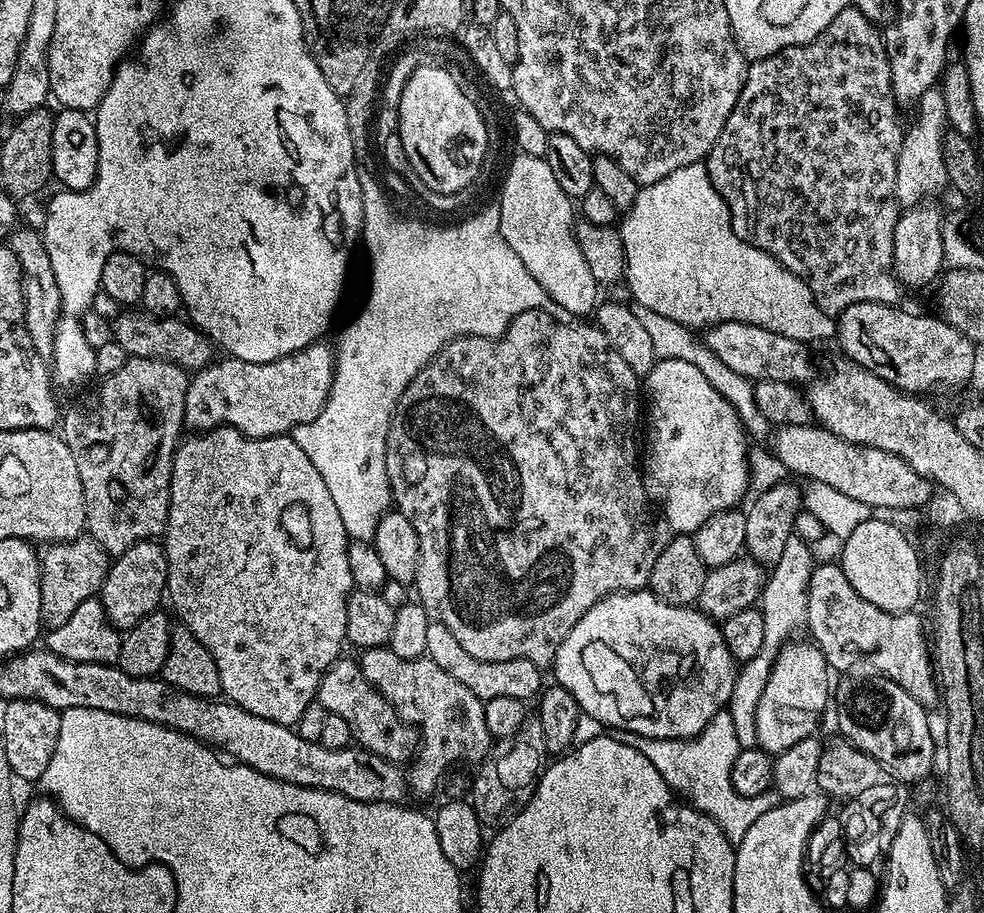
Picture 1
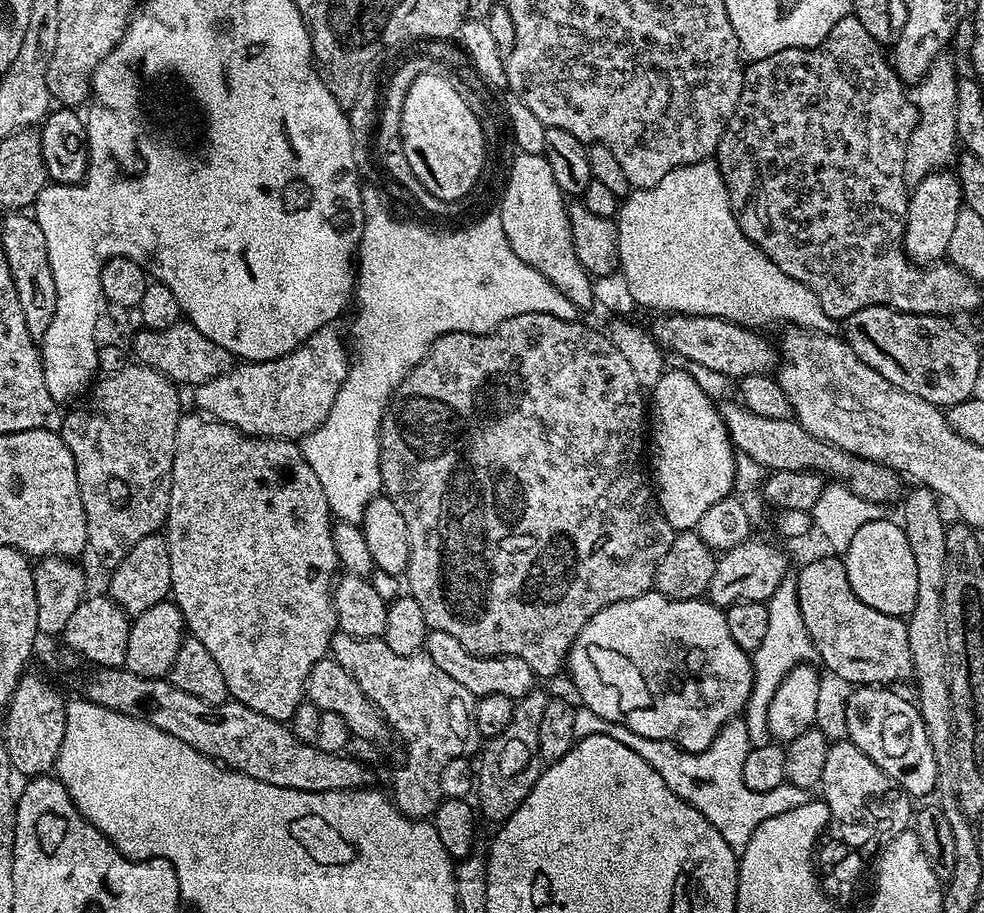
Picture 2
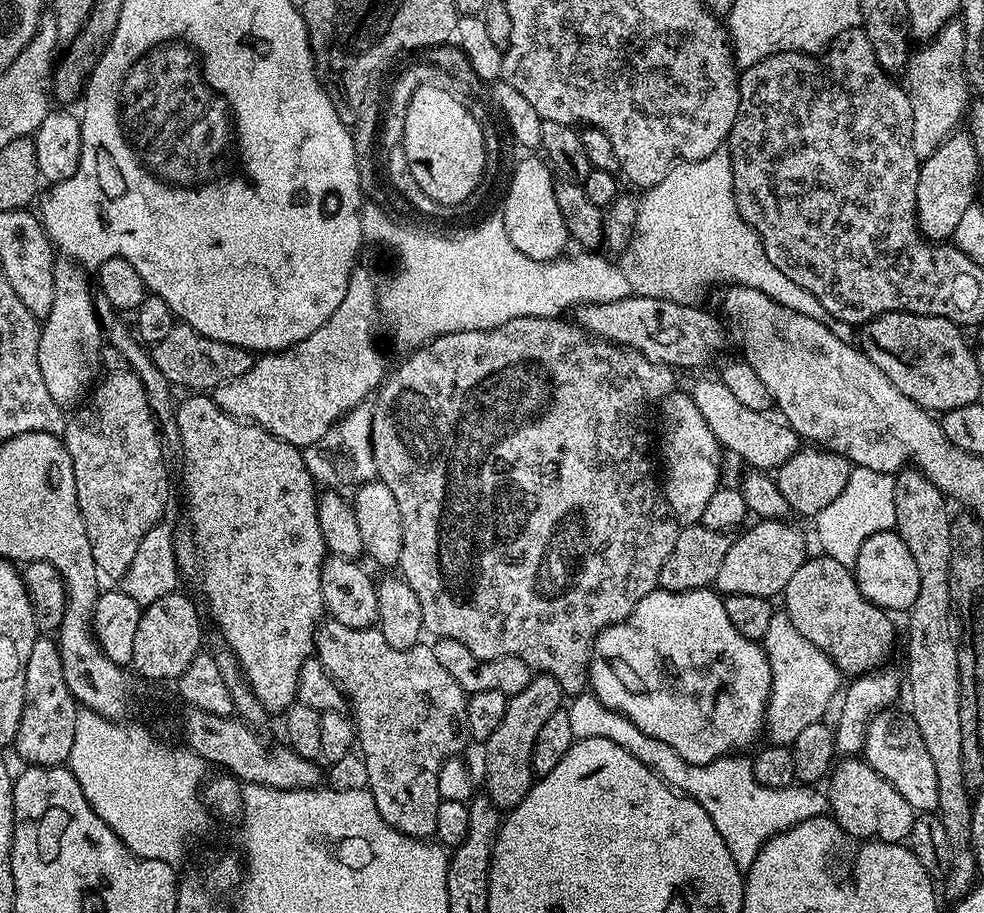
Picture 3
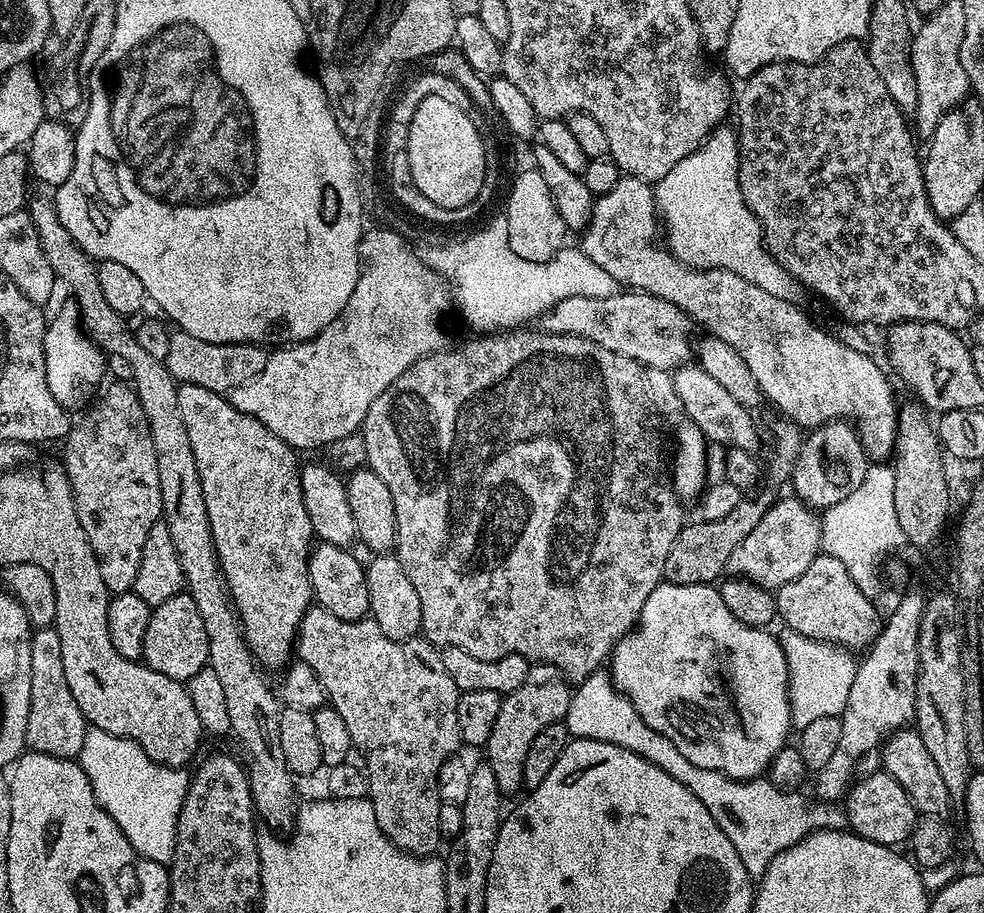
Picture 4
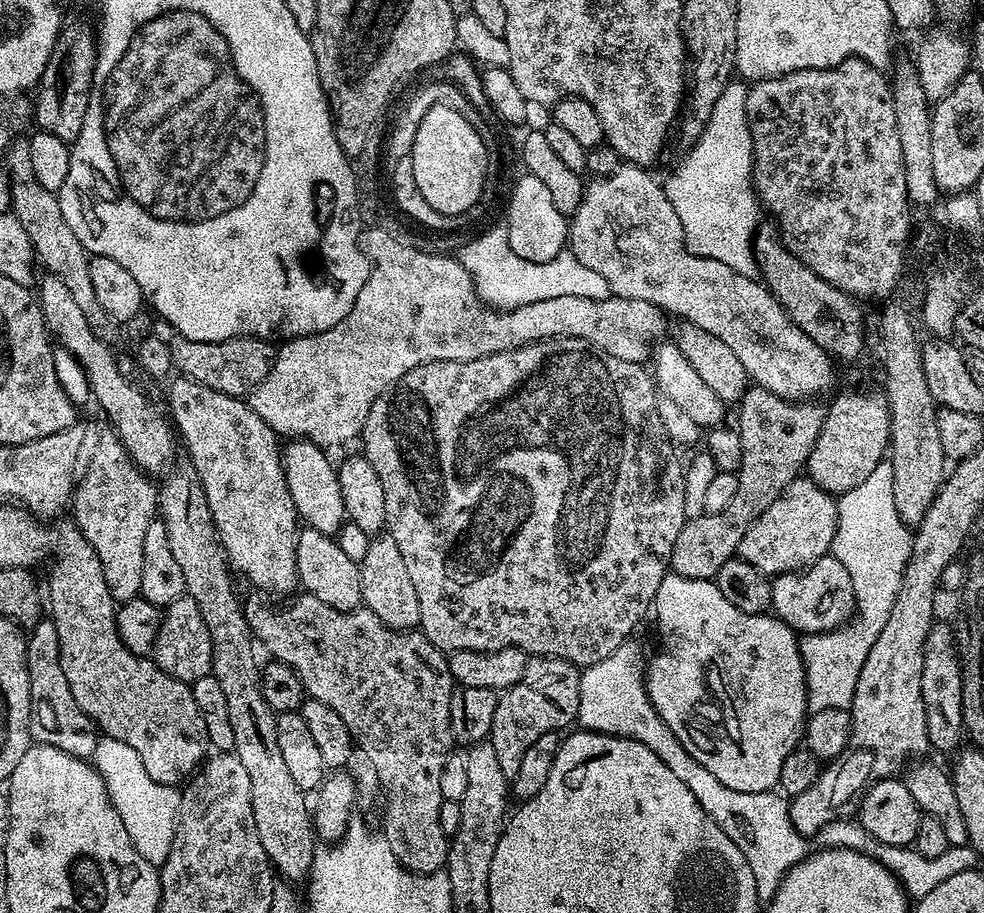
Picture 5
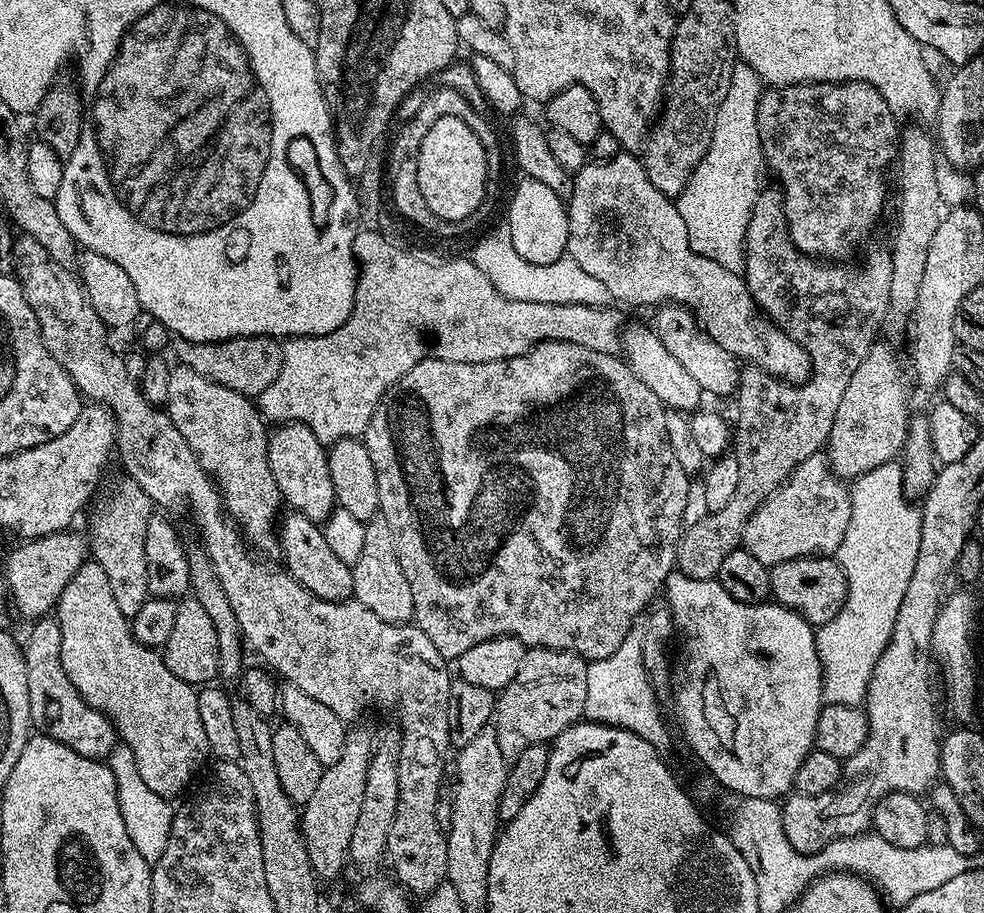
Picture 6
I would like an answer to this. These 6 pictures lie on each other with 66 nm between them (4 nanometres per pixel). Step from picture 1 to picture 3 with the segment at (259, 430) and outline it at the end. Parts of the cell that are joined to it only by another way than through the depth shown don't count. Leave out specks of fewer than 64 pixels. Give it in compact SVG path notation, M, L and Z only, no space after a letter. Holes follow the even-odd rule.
M357 266L353 268L350 274L348 289L342 298L342 302L338 302L338 310L334 310L334 314L330 314L328 321L322 326L318 326L318 330L314 330L314 334L310 334L310 338L306 338L300 344L294 345L293 348L285 348L283 352L261 355L253 363L252 368L246 370L246 374L242 374L242 378L234 378L233 380L227 380L224 384L219 384L214 390L214 399L217 406L234 418L247 420L249 424L257 424L259 428L264 428L270 434L282 438L288 444L295 446L295 448L303 450L312 444L319 444L320 439L339 422L341 416L346 415L351 408L356 408L358 405L365 403L369 399L367 396L370 395L369 397L371 397L385 383L384 356L380 353L379 346L376 345L376 316L378 317L378 280L376 284L370 269Z

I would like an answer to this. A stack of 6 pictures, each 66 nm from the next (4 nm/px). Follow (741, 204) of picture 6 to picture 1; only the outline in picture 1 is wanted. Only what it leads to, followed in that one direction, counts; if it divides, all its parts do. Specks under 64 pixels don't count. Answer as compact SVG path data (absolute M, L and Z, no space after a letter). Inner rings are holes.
M707 163L682 166L682 170L674 170L658 182L643 185L636 193L634 206L623 213L618 231L624 247L626 285L641 308L654 310L690 330L704 330L722 322L746 322L806 345L812 340L831 341L836 335L835 319L814 302L810 286L798 274L734 234L730 210L710 182Z

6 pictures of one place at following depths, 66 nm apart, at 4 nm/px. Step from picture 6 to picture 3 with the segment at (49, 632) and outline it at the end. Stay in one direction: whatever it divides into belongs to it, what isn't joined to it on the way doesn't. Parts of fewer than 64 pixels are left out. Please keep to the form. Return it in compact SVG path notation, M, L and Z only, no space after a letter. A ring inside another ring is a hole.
M37 635L24 671L24 709L22 718L18 722L18 734L14 741L14 749L16 748L17 754L25 760L23 763L38 768L58 768L67 765L70 746L74 744L74 722L77 711L77 702L70 694L66 686L66 678L62 674L59 643L51 635Z

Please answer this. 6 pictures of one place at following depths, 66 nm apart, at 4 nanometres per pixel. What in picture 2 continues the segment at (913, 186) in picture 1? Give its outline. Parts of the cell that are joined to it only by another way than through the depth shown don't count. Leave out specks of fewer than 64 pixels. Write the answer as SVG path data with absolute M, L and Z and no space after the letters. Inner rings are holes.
M941 54L932 63L930 70L926 70L924 77L914 85L914 103L916 125L914 134L910 134L910 142L906 146L904 163L904 179L912 186L930 173L941 171L947 165L944 163L948 159L949 161L953 159L958 148L954 118L954 110L958 106L958 73L955 62L948 57L948 54ZM952 151L954 151L953 156Z

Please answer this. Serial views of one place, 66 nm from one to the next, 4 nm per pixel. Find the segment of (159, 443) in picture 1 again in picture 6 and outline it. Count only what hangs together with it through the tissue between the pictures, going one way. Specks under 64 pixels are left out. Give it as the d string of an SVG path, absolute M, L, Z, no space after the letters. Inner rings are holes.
M127 478L121 480L113 492L106 493L100 501L97 499L91 505L92 517L88 520L86 539L91 559L102 566L110 582L114 603L124 616L131 618L150 599L146 582L146 522L150 522L154 515L154 505L142 486Z

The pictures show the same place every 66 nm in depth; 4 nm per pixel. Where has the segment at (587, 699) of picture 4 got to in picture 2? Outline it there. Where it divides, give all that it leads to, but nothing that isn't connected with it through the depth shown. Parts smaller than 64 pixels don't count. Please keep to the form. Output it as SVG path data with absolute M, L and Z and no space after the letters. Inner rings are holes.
M583 706L577 707L574 714L574 734L577 740L591 736L614 738L614 742L622 742L622 746L634 750L634 754L638 754L638 758L642 758L642 762L650 765L658 778L670 786L673 794L701 812L706 822L710 822L710 826L722 834L726 846L737 854L746 850L746 842L750 842L754 830L758 830L762 822L776 814L786 814L786 810L794 810L810 798L809 789L787 782L765 792L750 790L750 786L742 782L742 765L746 762L746 754L753 748L742 718L726 722L726 726L718 730L714 742L710 742L710 746L701 752L687 752L668 740L642 738L642 734L634 734L634 730L610 722Z

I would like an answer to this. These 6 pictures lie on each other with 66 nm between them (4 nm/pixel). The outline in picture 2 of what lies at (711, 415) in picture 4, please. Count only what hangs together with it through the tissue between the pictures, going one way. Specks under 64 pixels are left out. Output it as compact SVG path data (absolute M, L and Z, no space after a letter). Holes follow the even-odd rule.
M743 403L723 405L722 415L724 417L724 425L728 428L728 437L732 440L732 447L737 453L749 456L756 464L761 464L764 470L774 472L785 472L786 470L794 470L795 472L819 472L827 474L833 481L842 483L854 494L858 494L863 500L869 500L872 504L881 506L887 505L887 500L892 500L901 495L900 488L901 477L892 468L887 468L885 464L879 464L873 460L863 460L860 456L850 454L846 450L842 450L833 444L827 444L824 440L814 438L814 434L807 432L804 427L796 423L795 419L789 418L779 420L778 418L758 418L758 414L754 414Z

